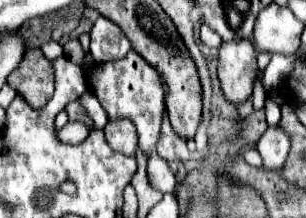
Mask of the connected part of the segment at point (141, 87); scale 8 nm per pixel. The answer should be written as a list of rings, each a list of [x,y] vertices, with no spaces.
[[[129,50],[127,56],[121,60],[105,62],[95,68],[89,68],[87,82],[91,86],[91,92],[97,96],[103,110],[107,112],[109,120],[129,118],[135,124],[137,134],[139,134],[139,146],[149,154],[149,182],[151,182],[151,186],[163,194],[175,192],[175,186],[177,186],[175,174],[171,172],[169,164],[159,158],[159,154],[155,150],[159,130],[161,130],[161,118],[165,112],[165,92],[163,92],[163,84],[161,84],[157,72],[135,50]]]

